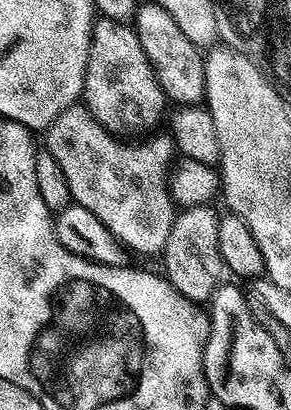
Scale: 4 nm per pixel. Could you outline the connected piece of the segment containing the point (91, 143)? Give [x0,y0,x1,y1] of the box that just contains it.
[46,104,178,255]

